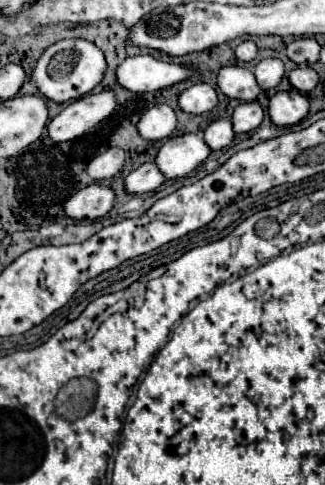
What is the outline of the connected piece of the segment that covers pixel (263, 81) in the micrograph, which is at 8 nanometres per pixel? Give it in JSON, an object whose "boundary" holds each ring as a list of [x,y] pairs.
{"boundary":[[[263,59],[253,69],[257,85],[263,91],[277,87],[279,81],[281,81],[281,77],[283,77],[283,73],[285,73],[285,69],[283,69],[283,63],[279,59]]]}

